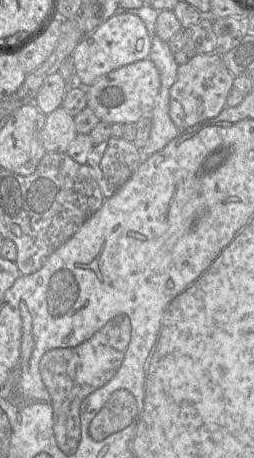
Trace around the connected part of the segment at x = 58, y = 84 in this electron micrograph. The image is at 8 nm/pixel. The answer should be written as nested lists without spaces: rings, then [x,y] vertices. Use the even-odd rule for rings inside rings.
[[[56,72],[46,78],[34,99],[34,104],[45,115],[50,114],[61,106],[69,87],[82,87],[78,83],[76,73],[74,72],[70,84],[67,84],[64,78]]]

